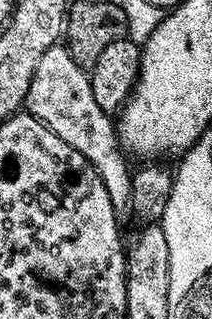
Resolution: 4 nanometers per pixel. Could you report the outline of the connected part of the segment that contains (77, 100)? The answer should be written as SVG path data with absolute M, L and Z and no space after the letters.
M63 43L50 46L38 62L38 70L34 70L24 108L28 115L41 120L49 130L58 134L58 138L62 138L62 142L74 146L78 154L88 159L90 166L98 170L98 178L102 178L106 194L110 194L110 202L117 210L124 210L132 202L133 169L128 168L129 157L121 149L117 125L113 117L98 106L88 77L86 69L70 58Z

